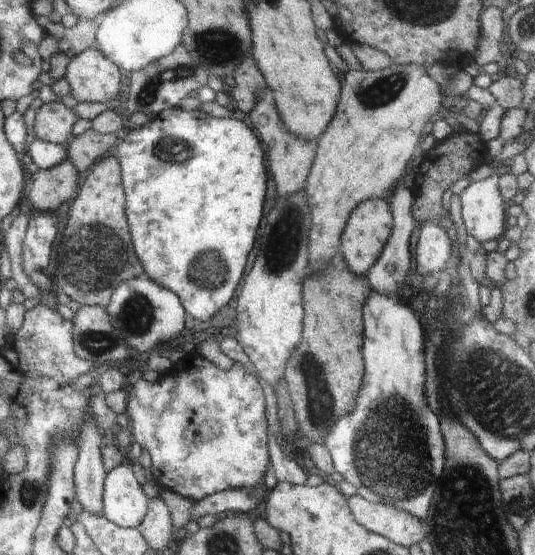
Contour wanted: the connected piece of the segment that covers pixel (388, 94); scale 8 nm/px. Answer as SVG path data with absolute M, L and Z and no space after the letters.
M392 62L382 70L349 70L344 74L345 86L342 89L341 102L331 124L316 140L316 160L313 161L312 172L308 176L310 182L306 186L310 212L314 214L312 228L309 230L309 266L312 270L325 269L328 262L340 251L341 234L354 208L364 200L380 199L380 196L394 188L396 180L400 180L400 176L404 174L408 160L412 158L412 152L422 138L422 128L428 120L432 120L432 116L438 114L438 108L442 104L442 92L436 81L430 77L429 70L426 65Z

